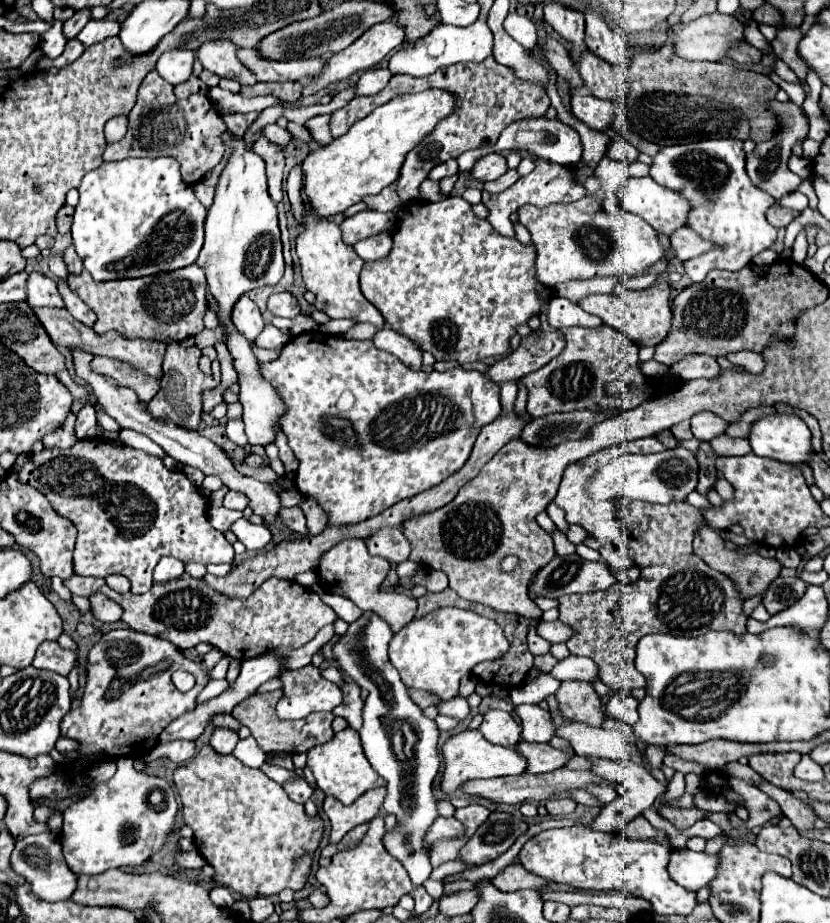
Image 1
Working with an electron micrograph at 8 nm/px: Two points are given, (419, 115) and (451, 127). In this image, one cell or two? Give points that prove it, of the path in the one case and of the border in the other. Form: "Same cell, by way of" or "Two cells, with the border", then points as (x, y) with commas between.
Two cells, with the border (458, 101), (456, 111), (447, 118), (444, 118), (444, 121), (441, 121), (436, 126), (436, 129), (432, 130), (432, 133), (428, 134), (419, 145)

